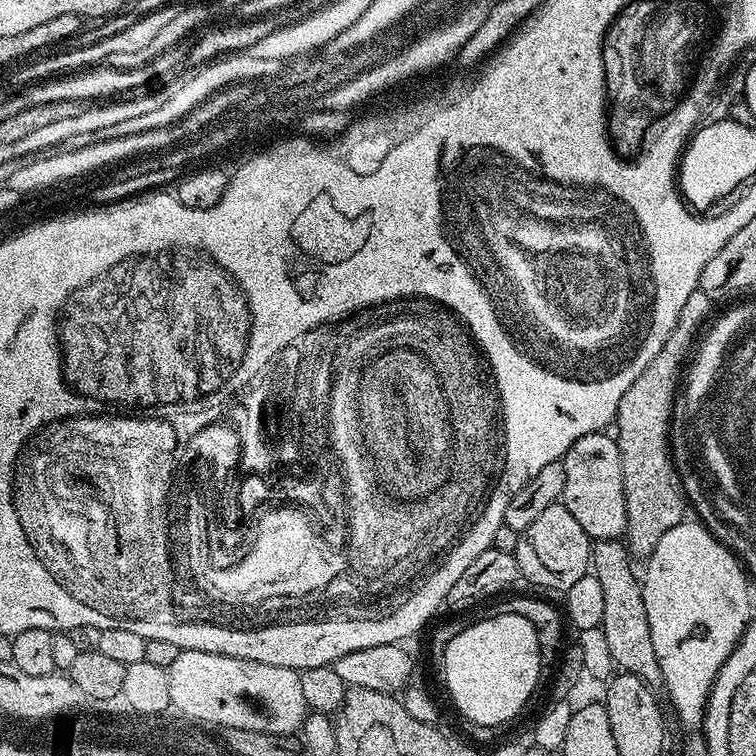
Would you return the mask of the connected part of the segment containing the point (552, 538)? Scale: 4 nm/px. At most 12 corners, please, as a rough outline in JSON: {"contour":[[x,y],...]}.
{"contour":[[564,503],[520,533],[521,577],[563,594],[589,575],[592,545]]}

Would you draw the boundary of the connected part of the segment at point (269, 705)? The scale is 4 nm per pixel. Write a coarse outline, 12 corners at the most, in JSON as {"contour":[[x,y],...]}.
{"contour":[[202,650],[167,668],[171,707],[291,737],[300,672]]}

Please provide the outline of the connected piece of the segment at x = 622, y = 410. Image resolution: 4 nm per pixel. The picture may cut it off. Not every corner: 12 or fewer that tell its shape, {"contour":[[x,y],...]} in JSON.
{"contour":[[686,298],[618,402],[626,544],[651,556],[685,519],[669,451],[682,369],[714,301]]}

